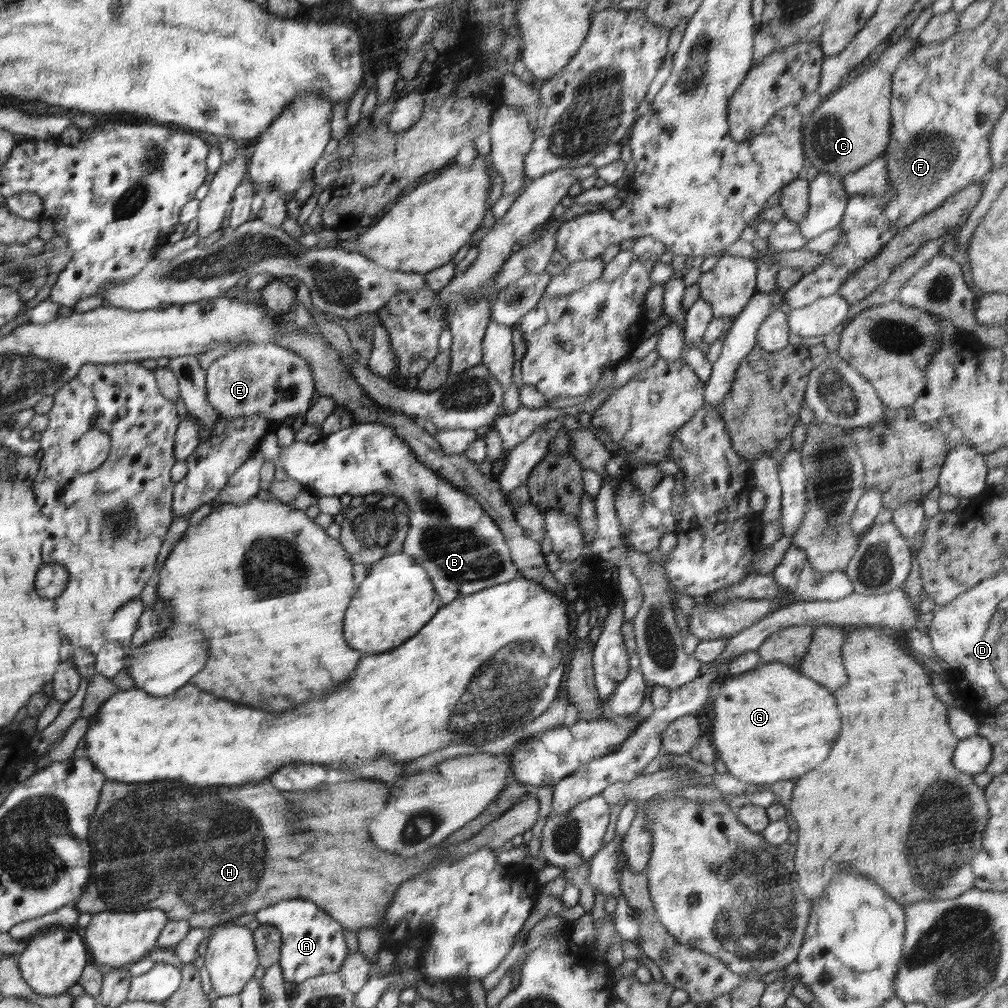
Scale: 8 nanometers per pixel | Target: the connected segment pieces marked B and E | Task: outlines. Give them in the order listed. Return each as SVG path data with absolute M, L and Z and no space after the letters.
M369 422L360 423L360 428L362 430L348 430L346 427L346 430L338 429L338 432L323 436L322 442L295 440L284 447L278 445L274 434L268 433L262 439L259 452L262 452L265 462L274 464L275 469L283 469L290 479L299 481L316 496L348 494L365 497L381 493L383 497L396 496L404 500L409 512L409 530L402 552L413 557L414 561L427 570L442 605L520 576L517 566L512 562L504 534L476 501L442 479L429 466L421 464L410 445L402 437L398 437L390 425Z
M258 344L246 349L229 351L226 355L211 362L208 369L206 369L206 400L208 400L208 404L210 404L212 408L215 408L215 410L219 413L219 416L223 418L238 418L238 416L262 416L264 420L276 420L282 423L290 417L297 417L297 415L298 417L303 417L310 408L312 403L312 394L314 394L314 392L316 393L315 388L316 385L314 385L312 367L308 365L306 359L302 358L296 352L276 344Z

